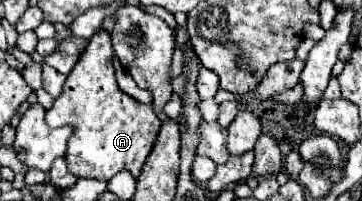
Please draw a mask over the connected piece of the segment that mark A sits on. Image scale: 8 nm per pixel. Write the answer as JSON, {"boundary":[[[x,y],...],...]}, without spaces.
{"boundary":[[[101,30],[89,38],[87,50],[81,54],[79,62],[69,72],[65,88],[61,96],[55,98],[53,106],[45,112],[45,120],[49,126],[65,126],[65,124],[75,126],[75,134],[71,136],[67,146],[67,156],[65,156],[67,164],[71,172],[75,172],[79,178],[95,178],[95,180],[111,180],[119,170],[129,170],[137,178],[161,128],[161,120],[157,118],[151,106],[137,102],[129,94],[121,92],[121,88],[117,86],[115,70],[113,70],[111,34],[107,30]]]}

